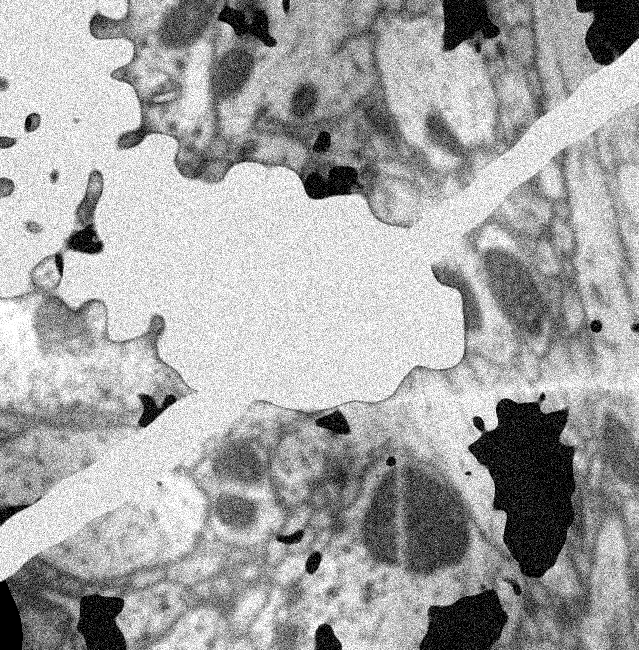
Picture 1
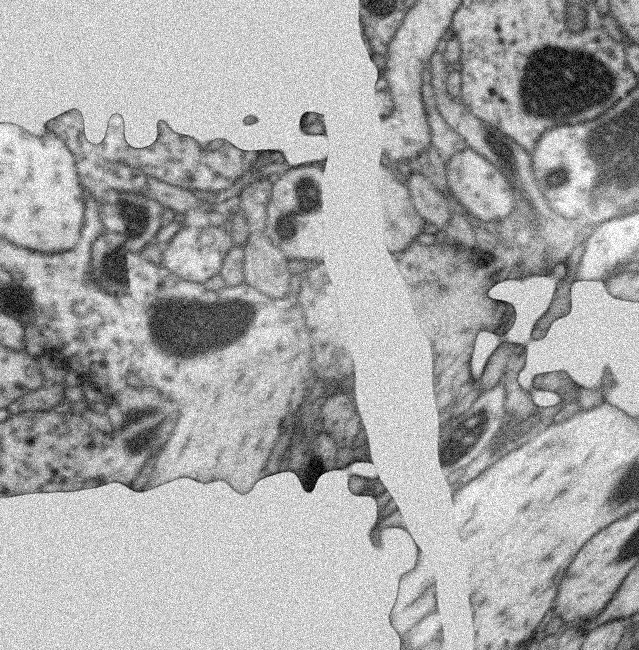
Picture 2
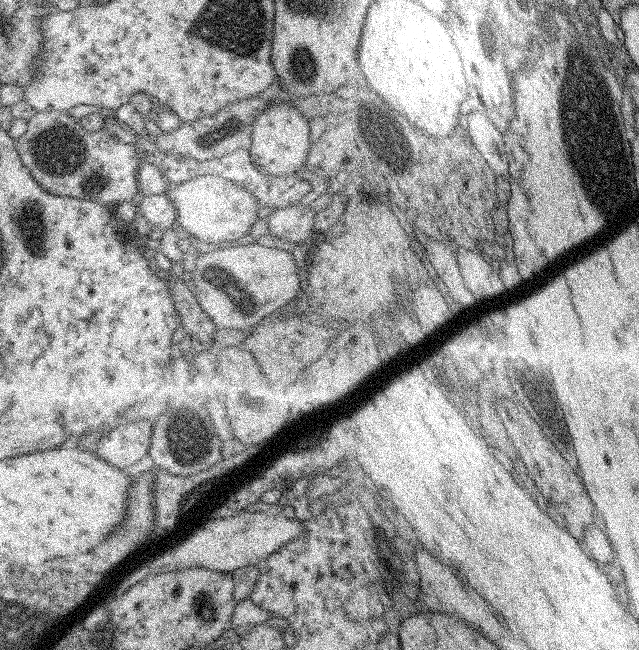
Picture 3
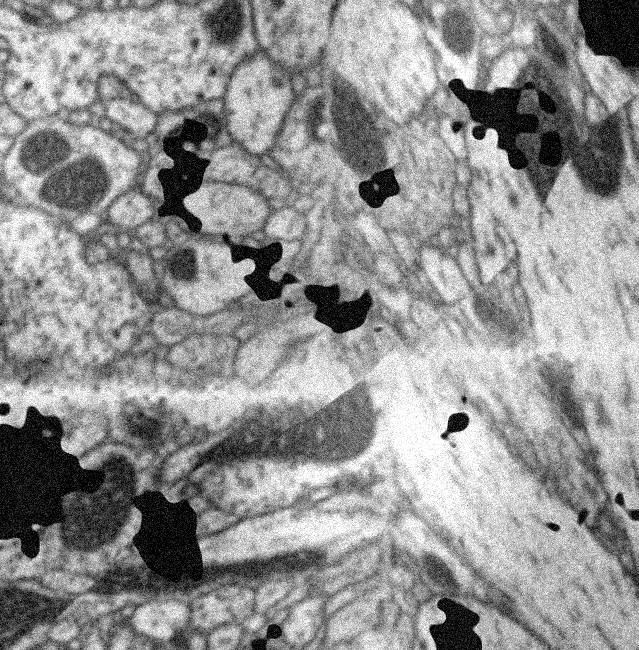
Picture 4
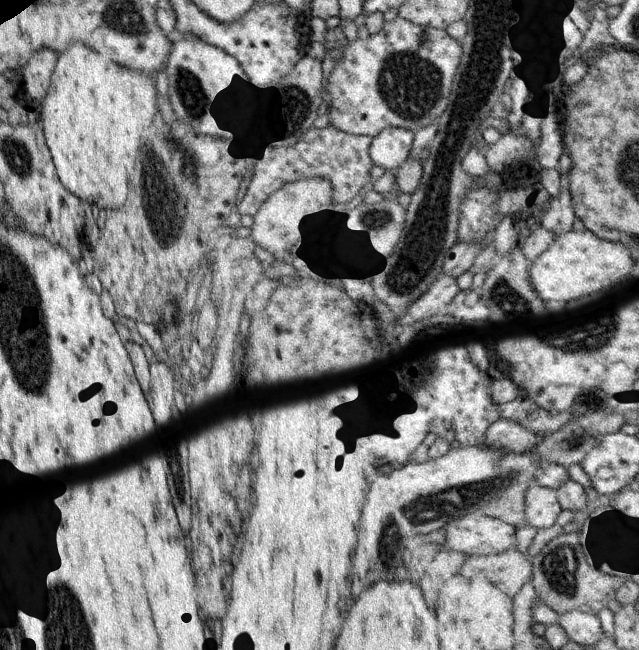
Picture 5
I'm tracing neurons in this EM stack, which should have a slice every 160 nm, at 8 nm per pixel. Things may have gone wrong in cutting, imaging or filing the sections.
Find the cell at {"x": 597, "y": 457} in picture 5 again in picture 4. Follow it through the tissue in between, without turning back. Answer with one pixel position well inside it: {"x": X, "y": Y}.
{"x": 160, "y": 621}

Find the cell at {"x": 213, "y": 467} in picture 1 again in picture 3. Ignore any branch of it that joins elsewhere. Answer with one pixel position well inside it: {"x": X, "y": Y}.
{"x": 183, "y": 441}

